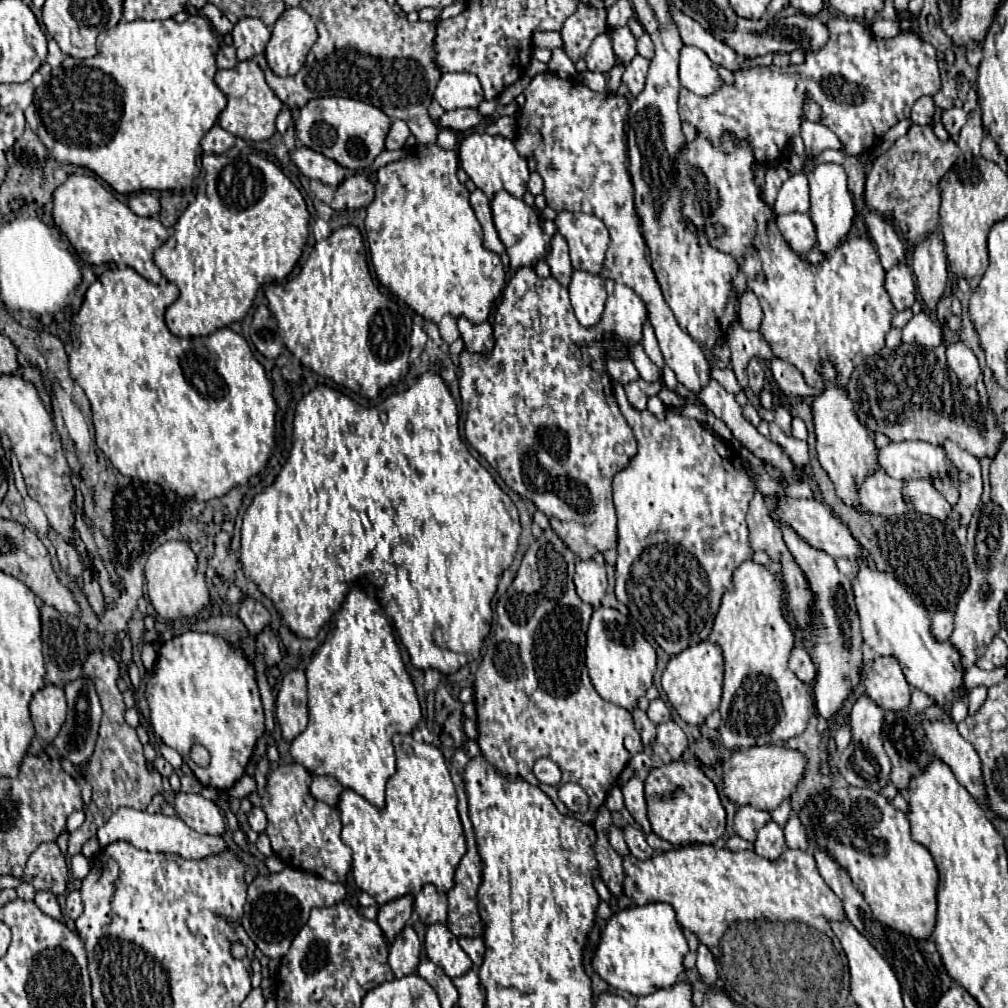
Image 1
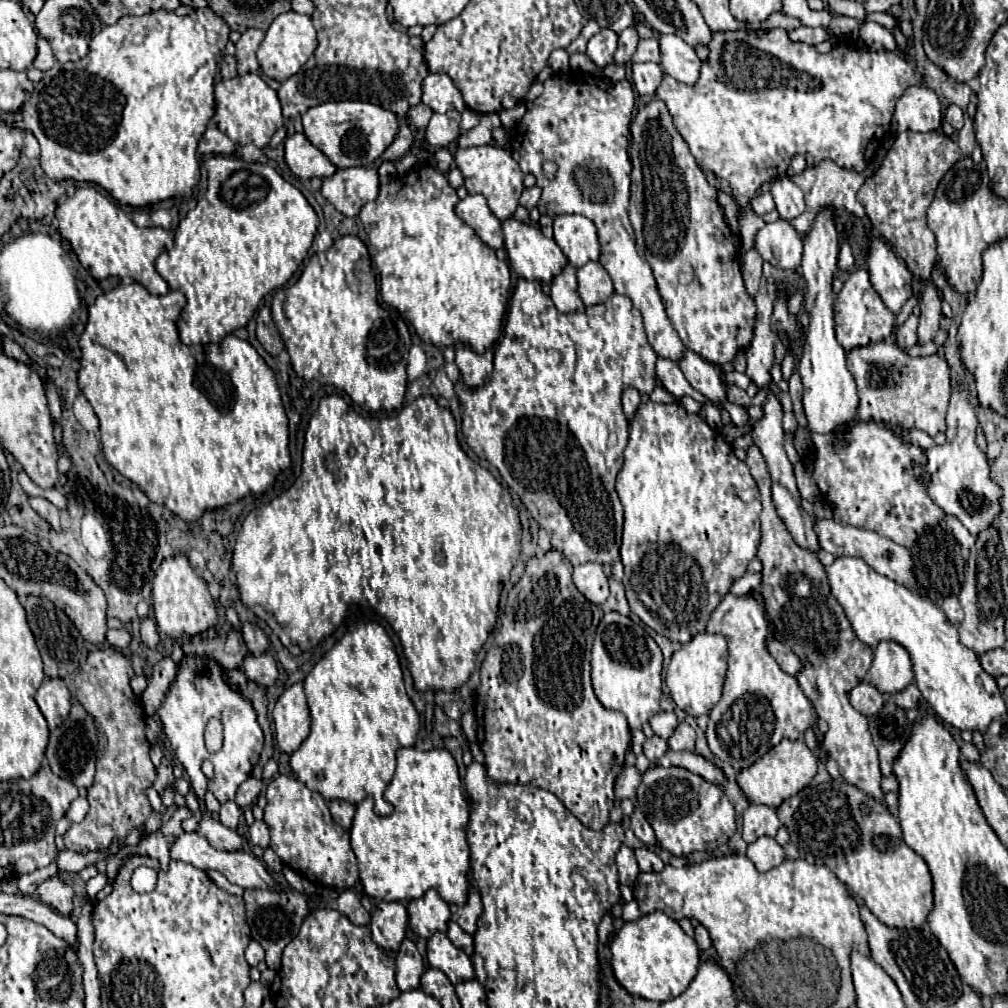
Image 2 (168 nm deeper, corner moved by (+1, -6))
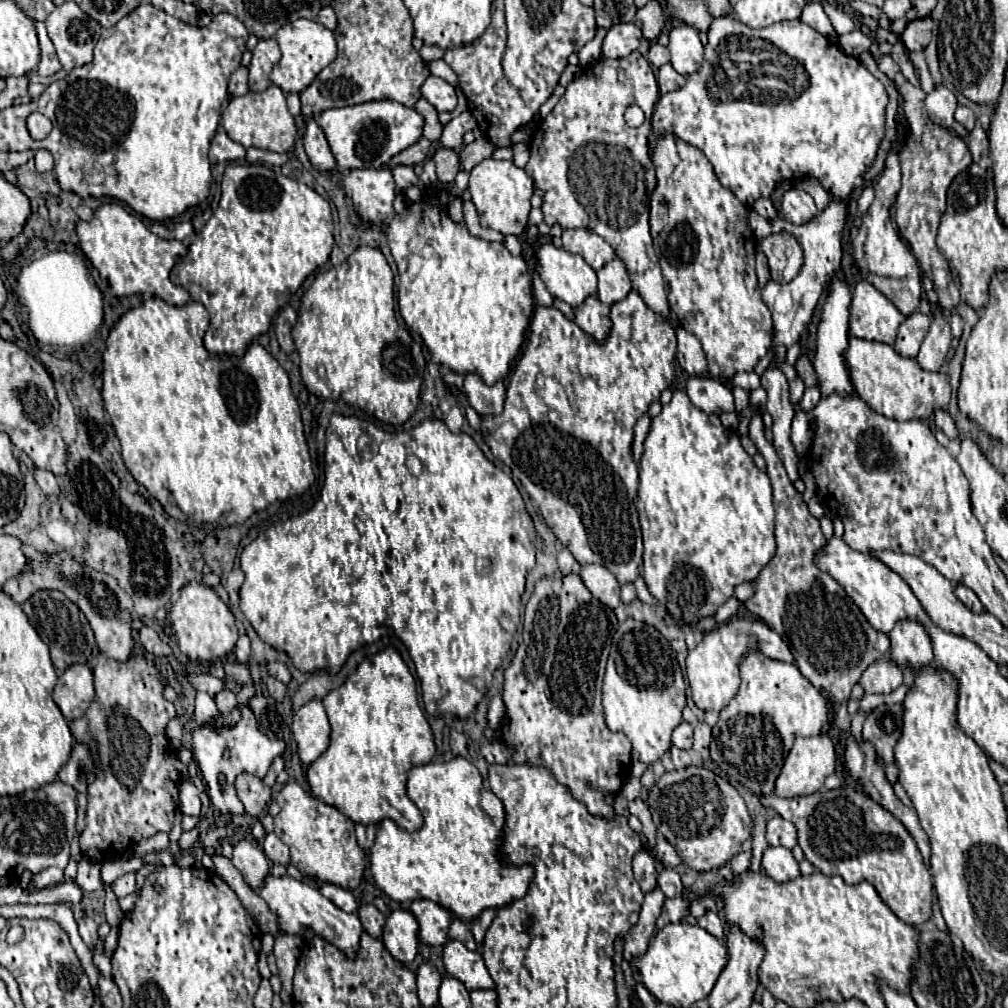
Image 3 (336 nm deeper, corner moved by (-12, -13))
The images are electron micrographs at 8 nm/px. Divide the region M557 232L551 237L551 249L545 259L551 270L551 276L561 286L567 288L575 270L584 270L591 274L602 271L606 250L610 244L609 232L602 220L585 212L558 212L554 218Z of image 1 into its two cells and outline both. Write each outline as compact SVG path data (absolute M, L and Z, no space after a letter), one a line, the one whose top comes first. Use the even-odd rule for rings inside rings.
M563 211L558 212L554 224L568 243L572 267L591 274L601 273L610 244L604 222L593 214Z
M554 233L551 237L551 249L545 259L551 270L551 276L556 279L561 286L567 288L571 282L575 269L572 267L569 256L569 247L562 234Z

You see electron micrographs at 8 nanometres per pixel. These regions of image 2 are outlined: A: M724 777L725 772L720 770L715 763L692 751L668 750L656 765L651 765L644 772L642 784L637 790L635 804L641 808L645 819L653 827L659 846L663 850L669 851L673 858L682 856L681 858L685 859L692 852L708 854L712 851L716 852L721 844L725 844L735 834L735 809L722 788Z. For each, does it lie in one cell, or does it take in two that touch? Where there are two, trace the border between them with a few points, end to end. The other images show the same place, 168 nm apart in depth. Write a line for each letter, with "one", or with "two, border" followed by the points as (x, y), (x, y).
A: two, border (656, 765), (663, 767), (670, 765), (685, 767), (692, 773), (696, 773), (721, 786)

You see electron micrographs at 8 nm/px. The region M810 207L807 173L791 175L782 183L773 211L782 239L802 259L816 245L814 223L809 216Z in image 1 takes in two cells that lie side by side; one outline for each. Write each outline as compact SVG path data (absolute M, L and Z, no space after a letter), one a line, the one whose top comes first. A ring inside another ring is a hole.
M807 173L791 175L777 194L773 211L775 215L790 214L793 212L809 213L809 180Z
M809 213L776 215L776 227L787 246L802 259L816 245L814 223L811 222Z

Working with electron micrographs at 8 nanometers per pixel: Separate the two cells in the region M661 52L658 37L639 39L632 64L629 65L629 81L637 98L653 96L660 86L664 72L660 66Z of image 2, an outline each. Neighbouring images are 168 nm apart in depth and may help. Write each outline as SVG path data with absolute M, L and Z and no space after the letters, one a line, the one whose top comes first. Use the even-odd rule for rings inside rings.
M658 37L639 39L632 63L654 62L660 63L661 52Z
M654 62L632 63L629 65L628 72L629 81L639 99L645 95L653 96L664 76L660 63Z

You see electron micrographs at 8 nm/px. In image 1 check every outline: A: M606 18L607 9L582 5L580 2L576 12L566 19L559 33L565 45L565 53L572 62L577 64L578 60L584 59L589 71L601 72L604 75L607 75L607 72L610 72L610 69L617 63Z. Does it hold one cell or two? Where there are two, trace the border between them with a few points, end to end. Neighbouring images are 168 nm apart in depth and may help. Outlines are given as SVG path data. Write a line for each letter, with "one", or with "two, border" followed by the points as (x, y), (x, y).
A: two, border (608, 32), (600, 33), (591, 42), (584, 58)

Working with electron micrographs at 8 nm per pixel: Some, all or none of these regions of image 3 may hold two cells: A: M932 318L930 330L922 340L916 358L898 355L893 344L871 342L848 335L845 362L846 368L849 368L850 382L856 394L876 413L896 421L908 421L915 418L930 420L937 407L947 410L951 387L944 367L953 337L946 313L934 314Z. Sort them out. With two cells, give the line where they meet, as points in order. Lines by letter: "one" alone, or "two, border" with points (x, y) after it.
A: two, border (915, 358), (925, 370), (937, 371), (943, 369)

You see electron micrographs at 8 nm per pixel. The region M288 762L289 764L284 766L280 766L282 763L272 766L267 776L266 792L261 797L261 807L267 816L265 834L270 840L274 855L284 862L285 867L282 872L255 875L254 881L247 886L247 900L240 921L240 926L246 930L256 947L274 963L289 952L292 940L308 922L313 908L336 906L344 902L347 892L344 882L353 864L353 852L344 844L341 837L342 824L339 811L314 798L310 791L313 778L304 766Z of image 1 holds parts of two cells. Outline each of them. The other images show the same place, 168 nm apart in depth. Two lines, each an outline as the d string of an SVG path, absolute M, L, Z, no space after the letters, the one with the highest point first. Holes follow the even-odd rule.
M288 762L284 766L280 766L282 763L272 766L266 792L261 797L261 807L267 816L265 834L274 855L284 862L285 867L316 874L327 882L344 883L352 869L353 852L342 840L340 813L314 798L310 791L313 778L304 766Z
M284 867L278 873L256 874L254 881L247 886L247 900L240 926L256 947L277 963L289 952L292 940L308 922L313 908L336 906L344 902L347 892L344 886L344 883L327 882L316 874L290 867Z

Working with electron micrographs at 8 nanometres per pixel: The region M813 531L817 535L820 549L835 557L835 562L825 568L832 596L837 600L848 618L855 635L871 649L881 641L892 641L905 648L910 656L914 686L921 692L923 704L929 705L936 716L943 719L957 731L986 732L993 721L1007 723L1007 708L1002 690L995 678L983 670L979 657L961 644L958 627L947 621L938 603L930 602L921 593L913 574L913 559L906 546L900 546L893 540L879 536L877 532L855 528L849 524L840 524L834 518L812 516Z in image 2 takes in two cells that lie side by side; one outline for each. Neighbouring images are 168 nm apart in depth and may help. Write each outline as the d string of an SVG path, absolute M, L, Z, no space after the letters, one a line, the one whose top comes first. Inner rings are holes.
M812 516L813 531L817 535L820 549L826 550L837 559L842 556L852 556L864 560L868 566L875 569L878 574L887 576L890 580L895 580L899 584L909 588L909 590L921 593L917 581L913 574L913 559L906 546L900 546L893 540L879 536L877 532L855 528L849 524L840 524L834 518L817 518Z
M842 556L825 568L832 596L837 600L848 618L855 635L871 649L875 649L881 641L892 641L905 648L910 656L914 686L921 692L923 704L929 705L936 716L943 719L957 731L986 732L993 721L1007 723L1007 708L1002 697L1002 690L995 683L995 678L983 670L979 657L961 644L958 627L947 621L938 603L930 602L923 593L916 593L909 588L890 580L883 574L868 566L864 560L852 556Z

